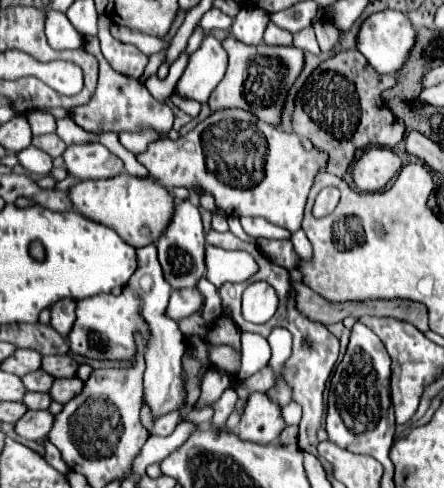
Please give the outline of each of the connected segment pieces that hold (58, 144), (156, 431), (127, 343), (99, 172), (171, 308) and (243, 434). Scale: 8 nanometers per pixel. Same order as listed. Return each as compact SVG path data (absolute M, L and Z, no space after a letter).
M46 134L46 136L34 136L32 146L36 146L47 152L52 158L63 154L65 144L56 134Z
M146 400L142 402L140 422L144 424L144 428L150 434L154 434L154 436L168 436L168 434L174 432L178 420L180 420L180 412L168 412L166 416L158 416L158 420L154 420L154 416L150 416L150 408L146 408Z
M126 286L120 296L98 294L86 300L78 300L76 322L68 334L68 342L74 354L82 354L88 358L132 360L136 354L134 332L142 332L144 336L148 336L148 326L140 316L140 300L134 298L134 290Z
M74 144L64 152L64 164L78 180L114 178L124 172L122 160L102 144Z
M186 288L186 290L174 290L170 296L170 304L166 308L166 316L170 316L174 322L184 320L186 316L192 316L204 306L204 296L198 288Z
M256 392L250 396L242 412L238 438L256 444L274 444L284 428L286 422L282 420L282 406L272 402L266 394Z

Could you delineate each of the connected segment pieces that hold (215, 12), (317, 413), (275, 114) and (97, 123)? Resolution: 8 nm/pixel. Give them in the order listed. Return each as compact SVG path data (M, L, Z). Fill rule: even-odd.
M210 8L198 22L198 26L202 30L214 30L214 28L220 28L220 30L228 30L232 26L232 18L226 16L224 12L220 12L218 8Z
M210 230L208 236L206 236L206 242L212 244L212 246L220 246L224 250L244 250L248 254L254 256L254 260L258 262L258 272L248 278L246 282L240 282L240 284L224 284L218 294L222 298L222 304L230 306L232 308L232 318L234 322L240 326L240 330L244 332L258 332L262 336L268 336L272 332L272 328L276 326L282 326L286 330L290 330L292 338L294 338L294 348L292 348L292 356L286 360L286 366L284 366L284 378L288 380L288 384L294 388L294 400L304 408L304 414L302 414L302 422L300 422L300 434L298 434L298 444L302 450L316 454L316 446L318 446L318 438L316 438L316 432L322 424L322 414L324 414L324 404L322 404L322 392L326 388L326 380L338 360L338 338L324 326L324 324L318 324L318 322L312 322L308 320L308 316L302 316L302 312L298 312L296 304L294 304L294 286L292 286L292 280L290 280L290 274L286 268L282 266L276 266L274 262L270 262L266 256L262 256L262 252L254 246L254 244L246 244L242 240L238 240L232 232L216 232L216 230ZM256 280L266 280L270 286L274 286L274 290L278 292L278 298L280 298L280 306L278 306L278 312L266 322L266 324L250 324L242 318L242 310L240 310L240 296L242 296L242 290L256 282Z
M226 36L222 40L222 46L228 52L228 70L210 94L210 110L218 112L226 108L242 108L246 112L252 112L254 116L258 116L258 120L266 124L278 126L288 90L290 86L294 86L296 78L304 70L304 52L296 46L268 46L264 42L258 46L248 46L234 36Z
M84 36L84 50L90 52L92 56L96 56L98 64L100 64L100 78L98 78L98 88L94 92L94 96L90 98L88 104L72 108L72 120L76 124L80 124L84 130L88 132L120 132L120 130L134 130L140 132L142 128L154 128L158 134L166 134L172 130L172 110L164 104L164 102L156 102L144 86L138 84L138 80L122 76L120 72L114 72L114 68L110 68L110 64L106 64L102 50L98 48L98 38L92 36Z

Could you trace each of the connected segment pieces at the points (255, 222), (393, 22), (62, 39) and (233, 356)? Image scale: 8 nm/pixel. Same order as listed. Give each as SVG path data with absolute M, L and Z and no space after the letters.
M242 218L242 228L246 230L246 234L254 236L254 238L268 238L268 240L290 240L290 232L286 232L284 228L262 220L262 218Z
M386 10L386 12L376 12L368 20L364 20L358 34L358 50L378 72L396 76L402 70L402 64L406 64L406 56L410 56L410 48L414 46L414 40L416 40L416 30L410 18L404 12Z
M48 12L46 38L54 50L78 50L82 48L82 34L70 24L62 12Z
M226 346L210 348L210 360L216 368L222 368L230 374L238 372L238 368L240 368L240 356L232 348L226 348Z

